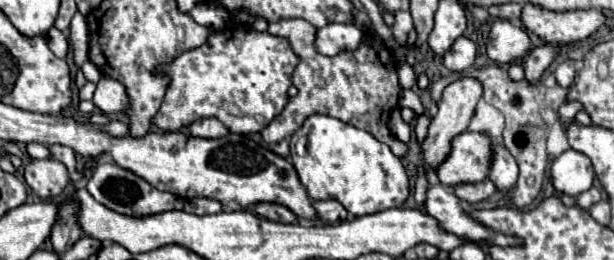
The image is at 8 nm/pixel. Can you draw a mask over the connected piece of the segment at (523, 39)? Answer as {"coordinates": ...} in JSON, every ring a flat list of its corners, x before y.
{"coordinates":[[495,20,489,32,487,54,497,64,513,64,529,54,531,42,527,30,509,20]]}

